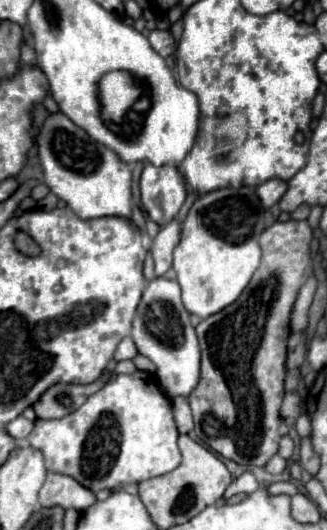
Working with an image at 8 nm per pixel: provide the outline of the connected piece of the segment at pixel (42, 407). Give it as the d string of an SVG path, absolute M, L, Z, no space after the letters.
M104 374L100 380L80 386L80 384L54 384L50 386L40 400L32 406L38 418L62 418L74 410L78 410L88 396L98 392L108 380L108 374Z

